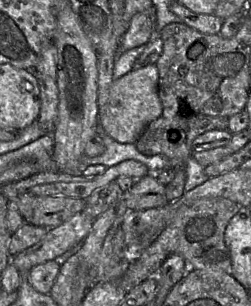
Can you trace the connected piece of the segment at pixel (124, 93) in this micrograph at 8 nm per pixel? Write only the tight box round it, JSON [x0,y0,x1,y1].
[98,64,162,144]

